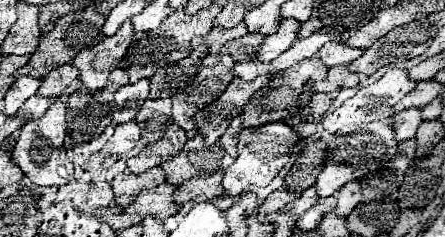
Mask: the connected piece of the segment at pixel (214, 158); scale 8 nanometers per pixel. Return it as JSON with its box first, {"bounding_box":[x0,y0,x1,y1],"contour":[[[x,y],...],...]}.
{"bounding_box":[161,135,225,185],"contour":[[[195,135],[185,143],[185,149],[177,157],[165,161],[161,167],[167,173],[167,183],[181,185],[193,177],[217,171],[221,167],[223,155],[225,153],[217,143],[205,145],[203,137]]]}

